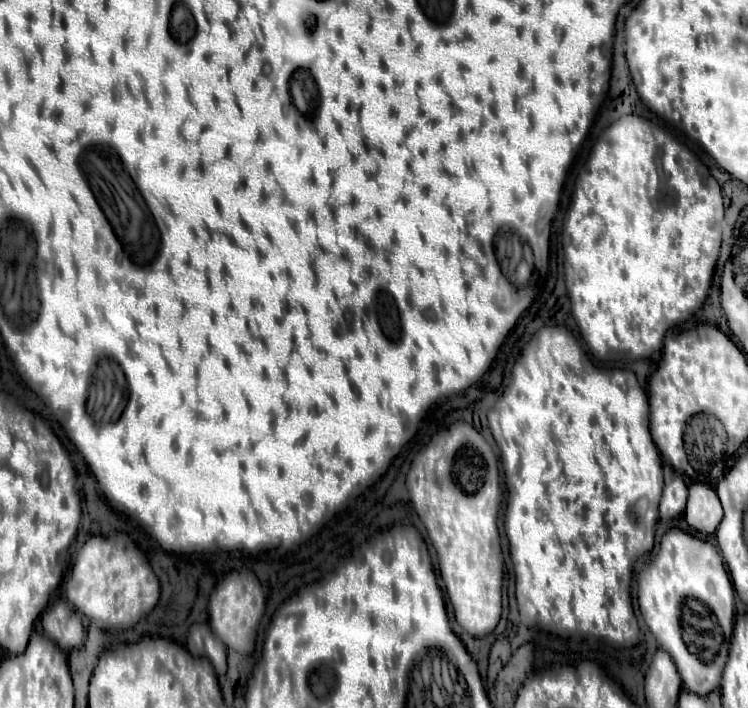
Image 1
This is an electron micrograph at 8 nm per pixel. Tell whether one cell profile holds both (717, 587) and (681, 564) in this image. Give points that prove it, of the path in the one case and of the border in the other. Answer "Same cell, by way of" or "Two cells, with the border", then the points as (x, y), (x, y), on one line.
Same cell, by way of (719, 578)

